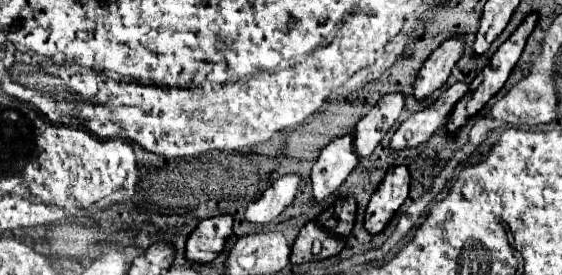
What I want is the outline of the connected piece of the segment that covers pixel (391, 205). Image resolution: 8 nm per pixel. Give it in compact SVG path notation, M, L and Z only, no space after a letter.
M392 167L386 173L384 181L372 195L366 209L364 227L370 235L382 233L384 227L392 221L392 217L408 197L408 187L410 187L410 175L406 167Z

